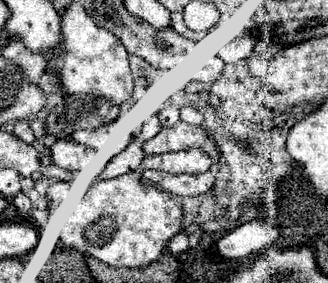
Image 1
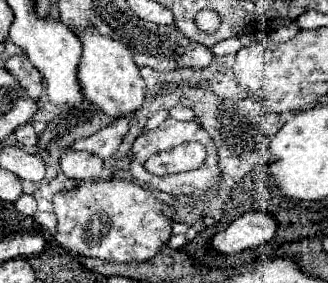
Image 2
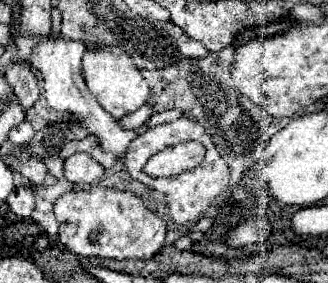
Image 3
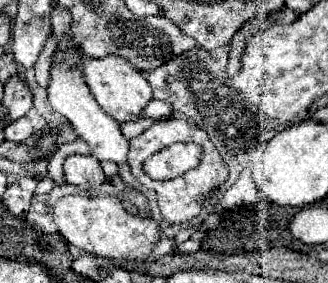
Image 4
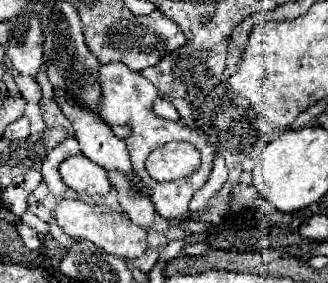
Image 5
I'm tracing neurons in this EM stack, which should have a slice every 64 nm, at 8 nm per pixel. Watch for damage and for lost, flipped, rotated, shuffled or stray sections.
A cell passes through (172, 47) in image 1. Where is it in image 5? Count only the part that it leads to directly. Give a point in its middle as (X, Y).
(111, 32)

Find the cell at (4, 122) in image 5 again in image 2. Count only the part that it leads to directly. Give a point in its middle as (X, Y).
(28, 75)

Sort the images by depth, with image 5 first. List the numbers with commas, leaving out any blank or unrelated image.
5, 4, 3, 2, 1

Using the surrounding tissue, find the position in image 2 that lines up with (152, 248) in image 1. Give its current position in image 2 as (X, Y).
(146, 244)

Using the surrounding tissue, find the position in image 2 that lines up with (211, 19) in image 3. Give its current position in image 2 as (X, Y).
(211, 19)

